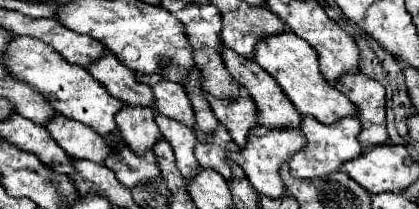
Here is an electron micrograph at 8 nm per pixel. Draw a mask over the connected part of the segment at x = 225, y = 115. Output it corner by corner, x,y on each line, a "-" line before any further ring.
241,90
241,98
237,98
235,102
213,98
211,94
207,94
207,100
209,100
211,110
215,112
217,120
229,130
235,144
239,148
243,148
247,144
249,130
259,124
259,120
257,120
259,112
257,112
257,106
255,106
253,98
249,96
249,92

